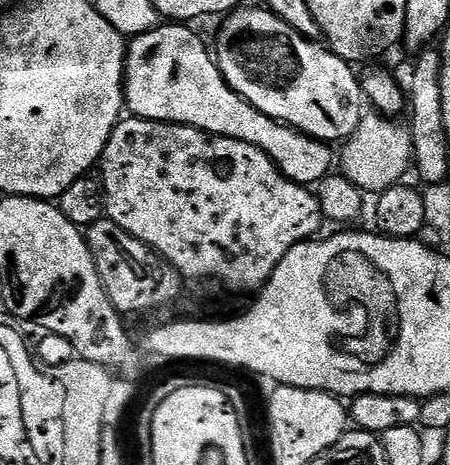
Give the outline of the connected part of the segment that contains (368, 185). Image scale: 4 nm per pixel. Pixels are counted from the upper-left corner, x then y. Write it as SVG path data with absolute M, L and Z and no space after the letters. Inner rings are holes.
M365 114L356 131L346 139L338 153L338 165L341 174L350 180L362 192L371 195L377 195L392 185L399 184L413 162L413 149L411 147L411 133L405 124L398 124L393 118L378 114Z

